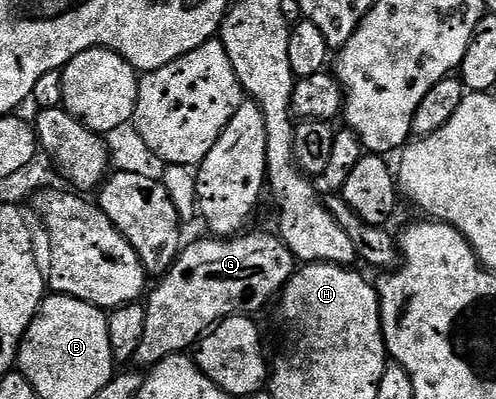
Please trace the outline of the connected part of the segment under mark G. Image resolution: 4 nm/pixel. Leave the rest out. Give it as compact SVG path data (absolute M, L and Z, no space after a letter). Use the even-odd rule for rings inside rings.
M250 232L242 233L240 236L204 236L198 242L193 242L184 247L181 253L173 262L172 268L160 277L157 287L150 289L147 294L147 299L144 303L145 315L147 316L147 324L143 328L143 340L139 344L137 349L137 356L135 359L136 365L145 366L144 368L152 368L161 362L165 358L169 358L172 354L181 354L188 348L196 347L197 343L217 325L218 322L222 322L225 318L229 318L233 314L247 314L250 316L256 315L256 310L261 310L269 301L274 301L275 295L285 289L285 285L288 284L289 279L293 277L295 273L295 257L292 251L289 250L289 245L285 243L276 233L273 234L249 234Z

